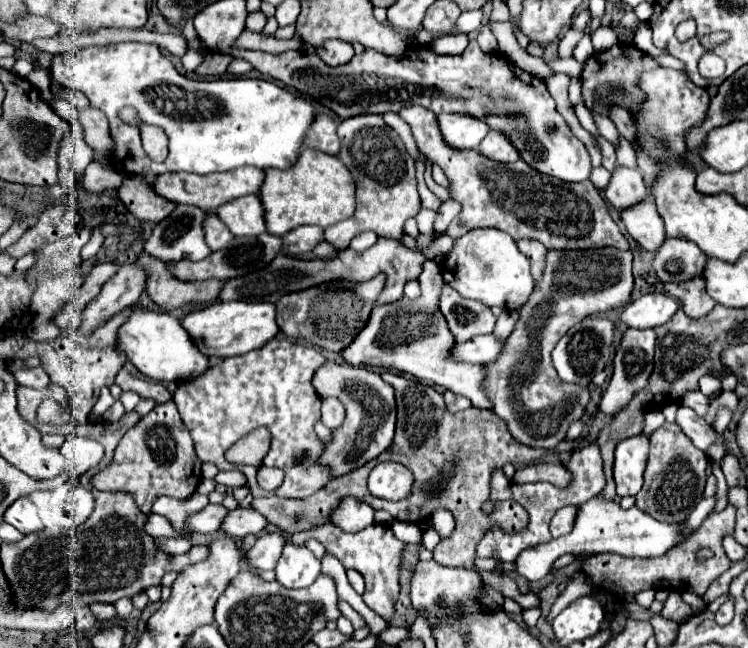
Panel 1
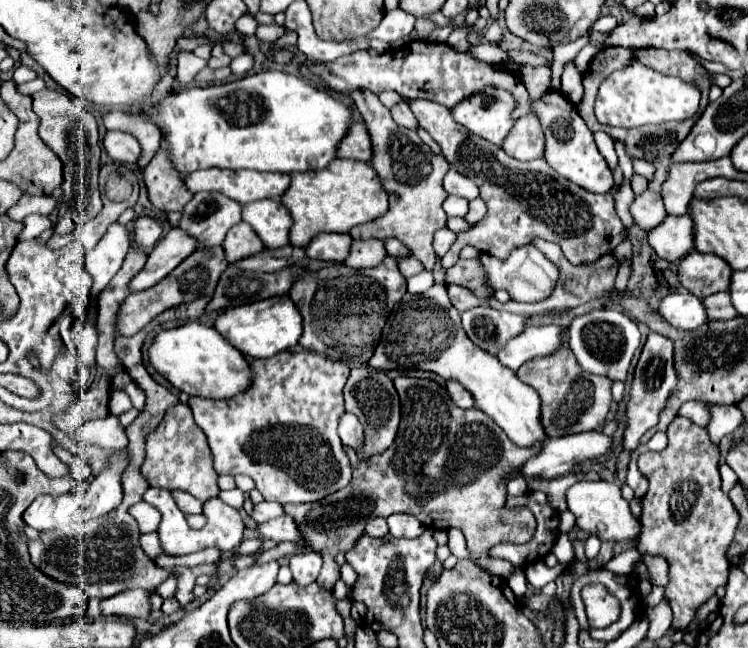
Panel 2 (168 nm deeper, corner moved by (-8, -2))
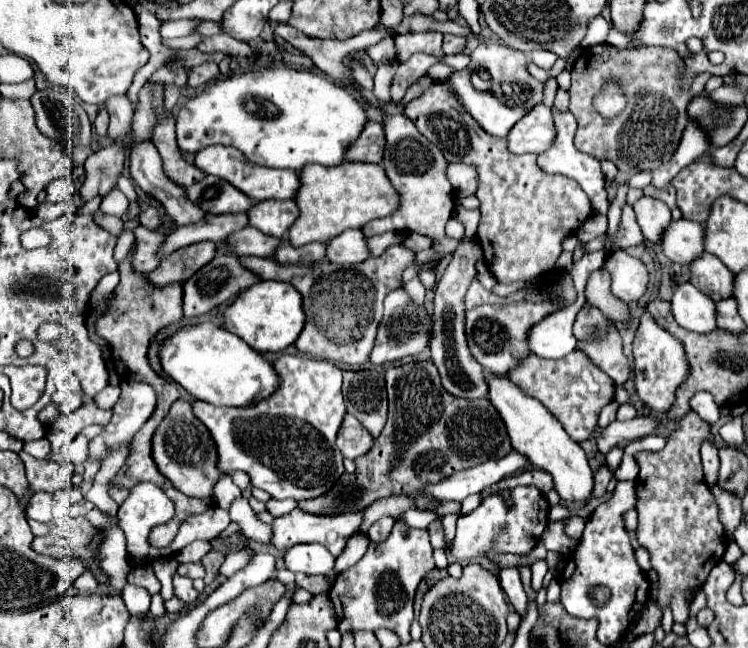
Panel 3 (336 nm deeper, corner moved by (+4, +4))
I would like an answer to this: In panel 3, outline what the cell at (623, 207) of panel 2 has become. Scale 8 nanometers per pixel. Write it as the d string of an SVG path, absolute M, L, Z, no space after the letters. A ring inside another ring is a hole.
M630 204L622 206L622 220L620 220L620 230L618 230L616 242L620 248L630 248L630 246L636 246L642 242L642 234L640 234L640 228L636 224L636 216L634 216L634 210Z

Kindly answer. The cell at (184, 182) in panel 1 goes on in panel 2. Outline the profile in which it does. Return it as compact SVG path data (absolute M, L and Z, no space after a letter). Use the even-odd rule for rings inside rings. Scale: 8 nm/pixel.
M208 168L208 170L188 174L184 182L190 192L202 192L202 190L222 192L240 204L248 204L248 202L256 202L256 200L264 200L264 198L272 198L272 200L282 198L282 194L290 186L291 176L286 172L258 172L258 170L232 172L232 170L222 170L222 168Z

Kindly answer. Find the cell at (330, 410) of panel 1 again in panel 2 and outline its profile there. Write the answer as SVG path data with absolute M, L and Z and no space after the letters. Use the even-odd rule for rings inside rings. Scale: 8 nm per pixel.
M346 412L346 414L340 418L338 434L340 434L344 446L350 446L356 454L360 452L360 448L362 448L362 444L364 444L364 430L362 430L360 420L358 420L354 414Z

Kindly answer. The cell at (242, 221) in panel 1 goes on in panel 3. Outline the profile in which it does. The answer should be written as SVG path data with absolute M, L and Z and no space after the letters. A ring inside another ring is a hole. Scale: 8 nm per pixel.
M264 200L256 202L246 210L250 226L258 228L260 232L282 238L292 222L298 216L294 200Z

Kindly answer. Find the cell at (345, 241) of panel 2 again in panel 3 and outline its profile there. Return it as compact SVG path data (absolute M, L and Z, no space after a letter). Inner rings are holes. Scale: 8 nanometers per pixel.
M358 228L344 230L336 238L326 242L326 258L336 264L360 262L368 258L368 248L364 242L364 234Z

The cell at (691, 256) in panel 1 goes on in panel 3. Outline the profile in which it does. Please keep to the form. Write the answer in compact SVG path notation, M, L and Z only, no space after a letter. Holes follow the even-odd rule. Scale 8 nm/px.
M704 252L690 266L690 284L712 300L724 300L732 294L732 272L716 256Z

